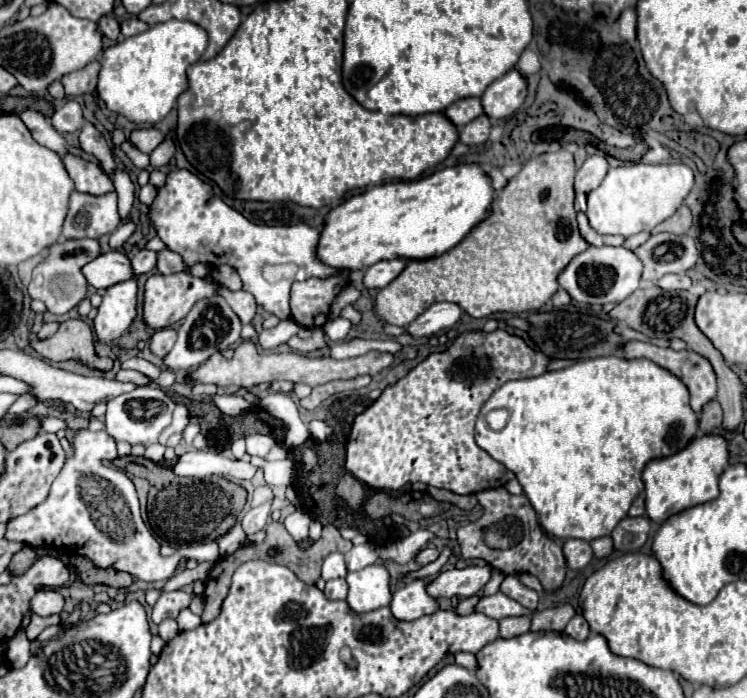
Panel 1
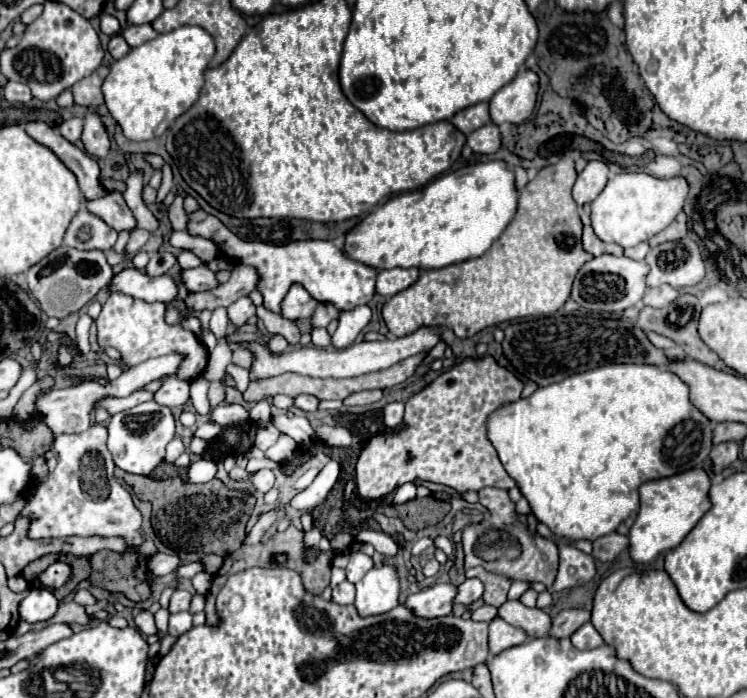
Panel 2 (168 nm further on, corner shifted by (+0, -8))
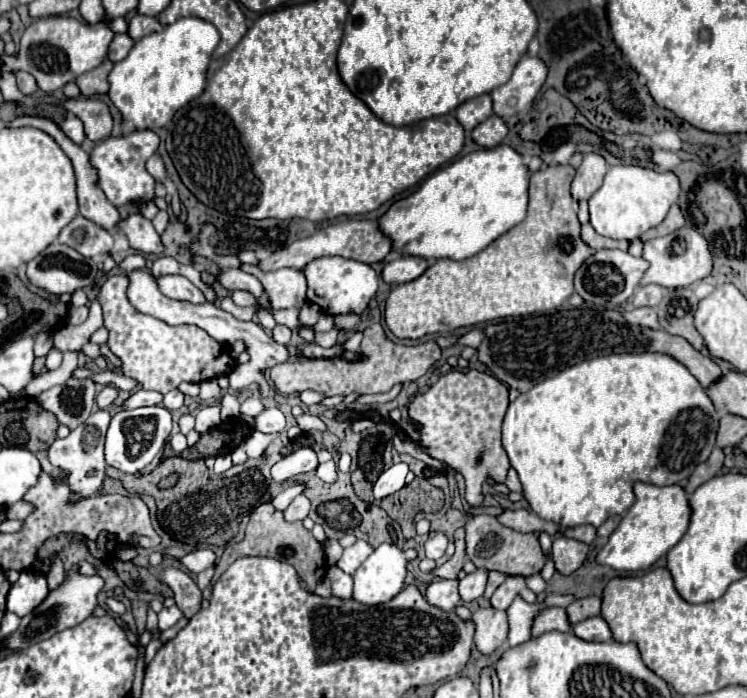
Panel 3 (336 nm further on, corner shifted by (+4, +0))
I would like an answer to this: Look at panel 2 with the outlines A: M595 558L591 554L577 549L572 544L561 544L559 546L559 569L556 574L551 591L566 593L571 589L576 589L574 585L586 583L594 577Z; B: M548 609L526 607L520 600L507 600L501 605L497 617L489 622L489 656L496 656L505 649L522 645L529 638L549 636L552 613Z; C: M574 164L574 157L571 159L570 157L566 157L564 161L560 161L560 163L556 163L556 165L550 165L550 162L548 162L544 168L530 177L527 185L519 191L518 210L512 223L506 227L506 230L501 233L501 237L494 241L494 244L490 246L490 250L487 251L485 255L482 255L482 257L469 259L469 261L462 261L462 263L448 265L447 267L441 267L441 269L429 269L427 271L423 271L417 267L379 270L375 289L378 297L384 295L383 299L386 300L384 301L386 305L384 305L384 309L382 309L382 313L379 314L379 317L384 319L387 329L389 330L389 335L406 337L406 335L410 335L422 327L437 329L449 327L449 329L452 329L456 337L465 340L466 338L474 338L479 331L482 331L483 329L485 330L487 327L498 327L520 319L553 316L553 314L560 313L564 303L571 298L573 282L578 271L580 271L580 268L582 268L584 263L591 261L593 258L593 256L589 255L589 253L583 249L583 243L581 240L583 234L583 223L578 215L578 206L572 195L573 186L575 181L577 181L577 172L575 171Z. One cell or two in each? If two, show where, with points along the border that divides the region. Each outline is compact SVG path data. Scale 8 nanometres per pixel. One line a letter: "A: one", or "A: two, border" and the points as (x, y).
A: one
B: two, border (497, 616), (520, 628), (528, 638)
C: two, border (421, 270), (418, 278), (411, 285), (385, 299)

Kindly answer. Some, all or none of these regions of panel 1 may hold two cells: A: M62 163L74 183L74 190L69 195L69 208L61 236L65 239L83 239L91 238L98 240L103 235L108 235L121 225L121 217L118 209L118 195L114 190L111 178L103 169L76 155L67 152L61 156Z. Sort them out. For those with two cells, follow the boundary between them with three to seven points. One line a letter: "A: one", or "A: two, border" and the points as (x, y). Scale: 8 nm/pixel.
A: two, border (74, 190), (89, 192), (93, 195), (101, 195), (104, 192), (113, 190)

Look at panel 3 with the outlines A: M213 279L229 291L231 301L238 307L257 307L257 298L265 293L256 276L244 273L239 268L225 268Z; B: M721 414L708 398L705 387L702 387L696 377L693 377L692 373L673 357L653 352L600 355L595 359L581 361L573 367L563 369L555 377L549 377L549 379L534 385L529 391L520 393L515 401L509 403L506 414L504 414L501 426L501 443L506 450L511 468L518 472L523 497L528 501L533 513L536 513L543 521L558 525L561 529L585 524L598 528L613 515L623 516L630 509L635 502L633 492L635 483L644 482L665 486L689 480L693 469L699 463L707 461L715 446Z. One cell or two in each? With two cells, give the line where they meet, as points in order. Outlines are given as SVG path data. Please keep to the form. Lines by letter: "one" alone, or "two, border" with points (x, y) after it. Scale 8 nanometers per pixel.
A: two, border (230, 294), (237, 289), (243, 289), (257, 297)
B: one

